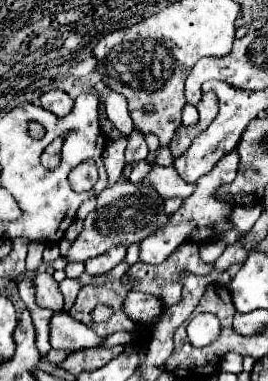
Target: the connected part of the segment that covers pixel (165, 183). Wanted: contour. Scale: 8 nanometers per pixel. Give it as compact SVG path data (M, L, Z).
M153 166L153 170L143 178L145 184L151 184L161 198L173 198L173 196L179 196L179 198L187 198L195 192L195 184L189 184L189 182L183 182L175 170L167 170L167 168L161 168L161 166Z

